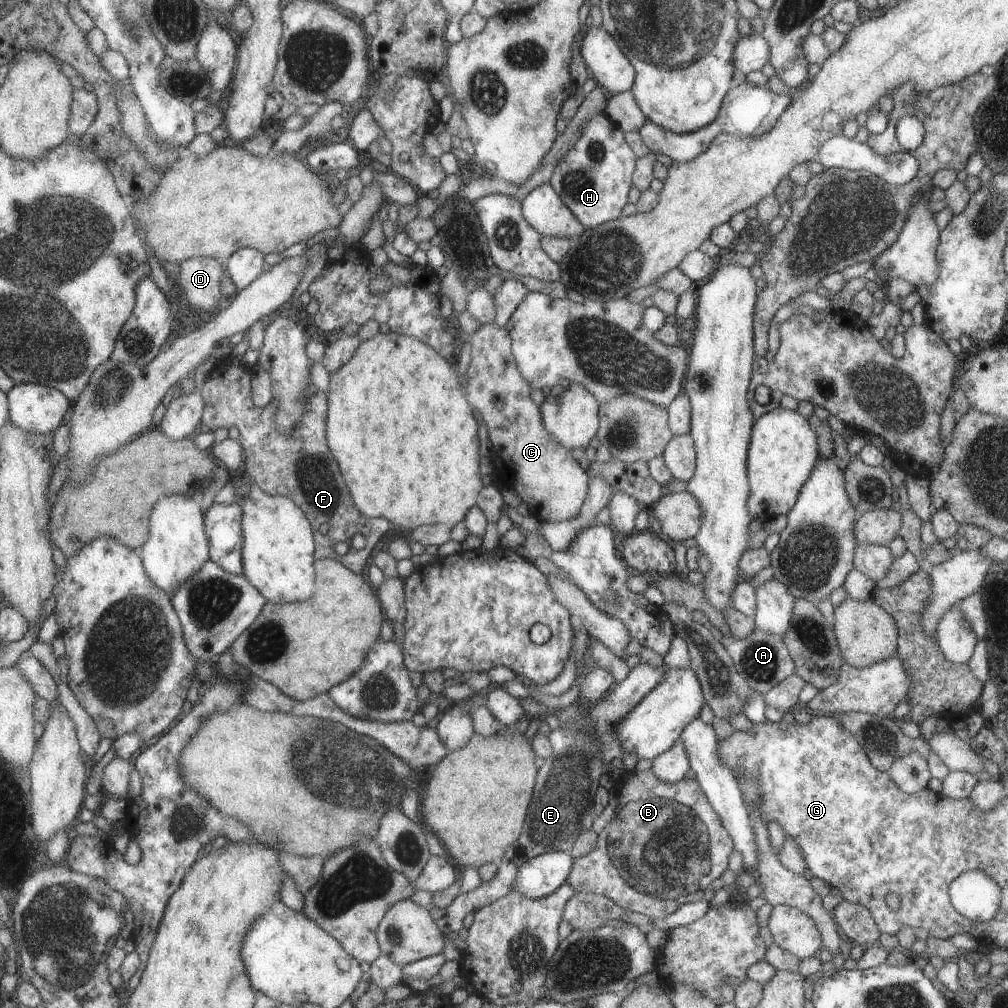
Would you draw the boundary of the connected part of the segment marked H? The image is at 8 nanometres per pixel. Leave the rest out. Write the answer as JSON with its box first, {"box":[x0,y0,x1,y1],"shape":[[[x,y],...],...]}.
{"box":[548,113,636,229],"shape":[[[599,113],[584,122],[582,133],[555,165],[548,183],[573,216],[588,229],[621,216],[635,165],[636,156],[625,143],[622,132],[607,115]]]}

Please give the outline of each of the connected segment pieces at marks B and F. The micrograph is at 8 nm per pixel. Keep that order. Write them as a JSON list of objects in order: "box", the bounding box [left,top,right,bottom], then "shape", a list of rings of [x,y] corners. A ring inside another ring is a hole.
[{"box":[565,770,733,919],"shape":[[[652,770],[647,772],[631,771],[626,774],[625,778],[617,781],[615,785],[615,792],[617,794],[616,811],[613,813],[611,819],[605,824],[605,828],[597,833],[597,840],[594,849],[585,856],[572,859],[572,867],[565,879],[575,893],[591,893],[594,895],[601,895],[609,900],[612,900],[617,906],[631,912],[639,912],[645,914],[650,919],[664,919],[671,913],[674,913],[679,906],[685,903],[695,902],[701,898],[703,891],[708,888],[712,880],[719,878],[721,873],[727,868],[727,856],[733,850],[732,840],[729,838],[726,829],[721,824],[719,817],[715,814],[713,807],[709,804],[707,797],[701,792],[701,788],[697,784],[686,780],[685,778],[673,784],[661,782],[655,778]]]},{"box":[201,349,391,575],"shape":[[[226,349],[227,356],[217,358],[216,365],[211,372],[208,372],[203,379],[202,400],[204,401],[204,410],[202,412],[201,422],[205,428],[210,431],[217,429],[228,429],[232,426],[237,428],[239,433],[240,447],[244,458],[243,468],[247,476],[244,481],[253,481],[265,494],[281,495],[289,497],[300,508],[307,517],[312,533],[314,534],[314,551],[315,559],[333,559],[340,562],[345,568],[348,568],[353,574],[360,575],[363,572],[363,566],[367,562],[369,552],[373,550],[375,542],[391,530],[391,523],[383,517],[366,517],[363,516],[354,504],[348,491],[343,475],[339,470],[337,461],[333,458],[325,440],[325,415],[326,415],[326,396],[323,391],[317,389],[315,385],[309,383],[304,392],[304,407],[302,413],[296,418],[296,423],[288,433],[282,433],[274,425],[274,416],[278,411],[278,402],[272,399],[264,407],[256,407],[252,403],[250,395],[250,366],[245,365],[241,360],[233,362],[230,351]],[[355,532],[359,532],[365,537],[366,543],[360,550],[350,547],[350,537]],[[337,541],[344,541],[350,547],[349,554],[337,555],[333,547]]]}]

